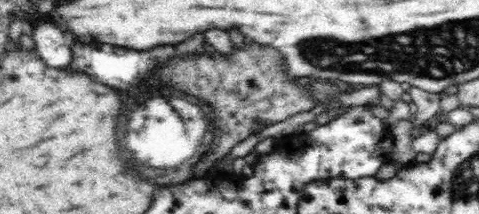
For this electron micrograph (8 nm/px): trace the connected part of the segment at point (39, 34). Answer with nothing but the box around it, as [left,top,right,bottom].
[30,22,73,69]

